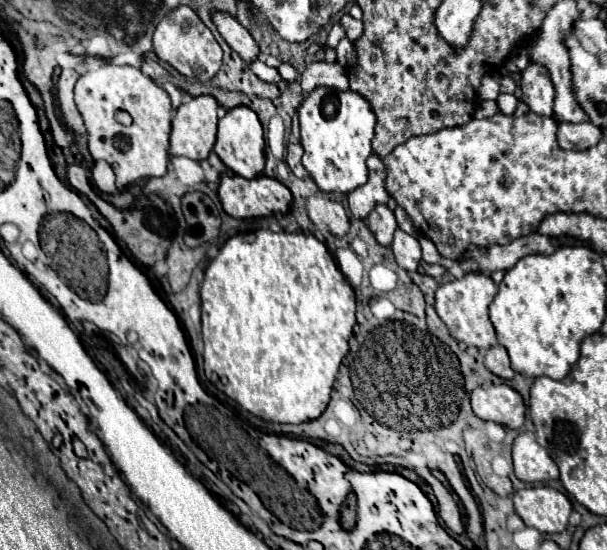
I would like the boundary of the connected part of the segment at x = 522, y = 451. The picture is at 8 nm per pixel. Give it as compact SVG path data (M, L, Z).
M519 433L513 443L513 465L517 479L525 483L545 483L559 479L559 469L549 453L537 443L533 433Z

